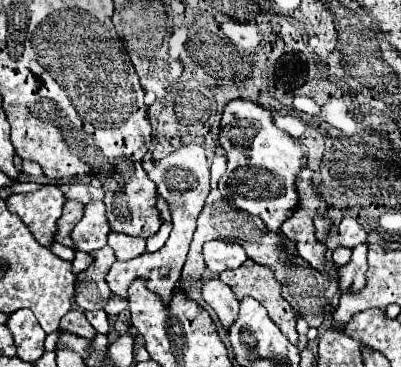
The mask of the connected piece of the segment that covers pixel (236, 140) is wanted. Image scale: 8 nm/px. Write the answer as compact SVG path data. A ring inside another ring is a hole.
M233 100L225 106L219 142L227 154L227 172L219 180L223 198L245 212L259 216L271 232L279 232L281 224L291 218L299 206L295 180L305 168L303 146L275 126L271 110L247 100Z

